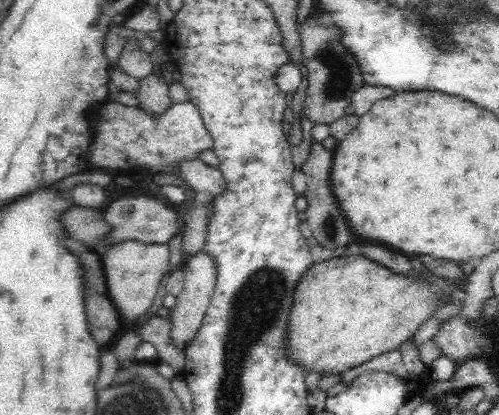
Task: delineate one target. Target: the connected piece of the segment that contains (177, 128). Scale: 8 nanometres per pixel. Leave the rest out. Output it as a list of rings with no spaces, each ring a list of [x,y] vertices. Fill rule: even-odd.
[[[106,101],[102,107],[94,111],[95,141],[88,153],[90,164],[96,169],[117,171],[118,175],[130,175],[137,172],[150,171],[156,174],[177,174],[177,166],[182,160],[193,160],[206,149],[213,149],[213,139],[204,126],[201,113],[190,101],[173,103],[162,115],[153,119],[137,106],[125,106],[119,102]]]

